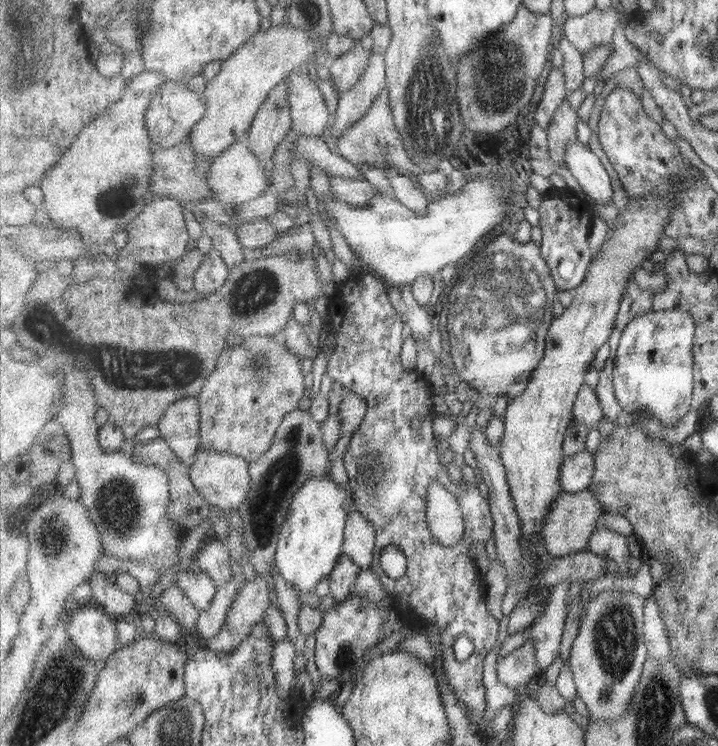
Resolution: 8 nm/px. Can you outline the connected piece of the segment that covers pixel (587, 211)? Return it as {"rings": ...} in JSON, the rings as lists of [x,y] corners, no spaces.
{"rings":[[[551,188],[545,192],[538,208],[539,226],[542,230],[541,253],[550,266],[558,290],[577,289],[587,278],[589,266],[594,262],[589,246],[589,234],[593,224],[593,210],[585,198],[571,196],[559,188]]]}

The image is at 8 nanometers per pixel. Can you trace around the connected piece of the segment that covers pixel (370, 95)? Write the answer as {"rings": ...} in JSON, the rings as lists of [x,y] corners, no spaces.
{"rings":[[[372,52],[371,58],[369,58],[369,66],[367,66],[367,70],[365,70],[359,82],[353,89],[345,91],[339,97],[335,120],[330,129],[336,144],[351,126],[371,112],[376,99],[386,88],[385,80],[387,80],[385,56],[379,54],[379,52]]]}

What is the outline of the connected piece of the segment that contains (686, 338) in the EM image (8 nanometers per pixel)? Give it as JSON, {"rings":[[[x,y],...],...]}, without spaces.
{"rings":[[[681,309],[651,311],[635,317],[624,329],[618,350],[613,355],[614,374],[617,400],[629,410],[639,415],[643,408],[648,408],[653,417],[656,417],[666,428],[676,425],[692,407],[694,397],[695,357],[693,344],[697,341],[696,320],[689,311]]]}

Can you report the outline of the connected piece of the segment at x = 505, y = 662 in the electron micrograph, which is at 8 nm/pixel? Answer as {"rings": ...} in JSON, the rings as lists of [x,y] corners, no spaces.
{"rings":[[[529,638],[519,648],[499,658],[497,662],[499,680],[507,686],[525,694],[525,686],[531,678],[539,679],[540,667],[537,662],[537,646],[535,640]]]}

